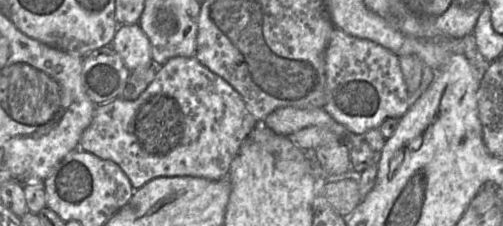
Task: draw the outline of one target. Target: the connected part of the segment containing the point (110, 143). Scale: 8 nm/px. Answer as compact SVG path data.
M174 57L158 66L154 80L135 100L116 98L97 105L79 149L116 163L136 190L158 177L191 176L212 181L228 177L231 163L247 135L258 125L242 96L194 57Z

